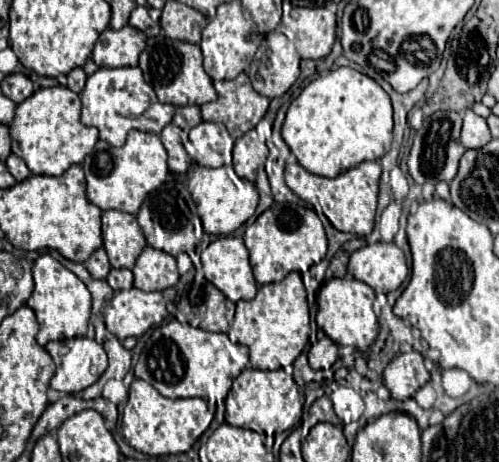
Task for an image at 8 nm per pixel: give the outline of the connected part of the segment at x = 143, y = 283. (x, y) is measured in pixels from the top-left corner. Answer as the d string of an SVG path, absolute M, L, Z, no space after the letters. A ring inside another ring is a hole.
M149 245L139 255L133 267L133 275L135 287L141 291L163 291L179 281L175 257L165 251L157 251Z

